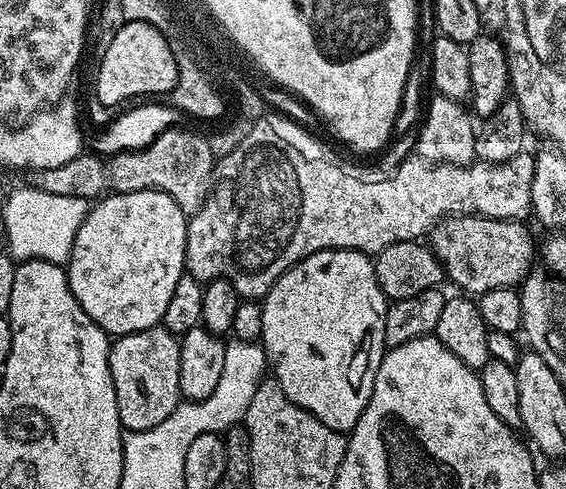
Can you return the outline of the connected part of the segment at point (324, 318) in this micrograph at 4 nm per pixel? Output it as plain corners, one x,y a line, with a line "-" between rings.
321,250
300,259
291,270
286,270
282,273
276,280
276,284
266,293
266,297
262,302
264,328
262,329
260,341
262,347
266,350
267,359
272,363
273,377
280,384
284,396
288,396
288,400
292,400
292,404
312,412
312,416
316,416
316,420
320,420
320,424
328,424
328,428
343,432
353,430
372,396
372,388
376,384
376,372
380,368
380,360
388,349
384,340
387,305
386,293
382,291
380,284
376,280
371,255
362,254
359,250

